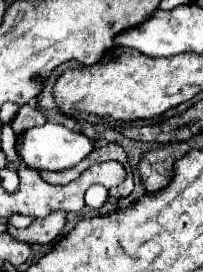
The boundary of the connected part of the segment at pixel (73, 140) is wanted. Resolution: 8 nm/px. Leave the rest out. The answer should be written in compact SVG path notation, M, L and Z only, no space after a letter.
M45 122L39 128L31 128L27 132L23 132L21 136L17 136L17 152L21 156L21 160L29 166L29 168L43 168L43 170L67 170L73 168L75 164L79 164L87 154L91 154L95 148L95 142L91 138L87 138L85 134L73 132L61 124L53 124L53 122Z

